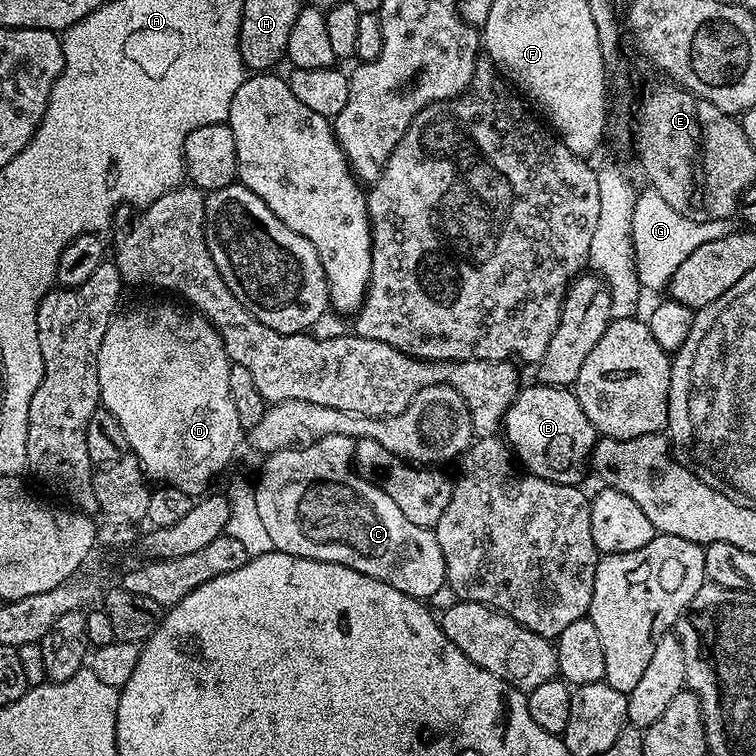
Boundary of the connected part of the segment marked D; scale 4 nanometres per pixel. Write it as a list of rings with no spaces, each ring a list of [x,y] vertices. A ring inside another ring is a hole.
[[[144,304],[141,308],[132,308],[129,312],[121,311],[113,316],[112,321],[106,326],[106,334],[102,338],[102,346],[98,350],[98,386],[100,387],[101,405],[106,410],[110,410],[110,414],[118,420],[118,426],[122,426],[122,434],[126,438],[131,455],[133,452],[137,462],[140,463],[139,471],[157,485],[177,488],[185,492],[187,496],[200,498],[211,489],[208,487],[219,478],[220,471],[235,458],[236,447],[239,446],[240,440],[242,444],[246,432],[240,426],[238,410],[234,410],[234,402],[230,398],[232,364],[224,349],[222,338],[216,333],[214,325],[205,320],[199,312],[180,308],[175,308],[172,304]]]

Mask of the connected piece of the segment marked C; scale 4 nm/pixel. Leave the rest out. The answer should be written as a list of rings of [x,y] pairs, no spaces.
[[[317,442],[299,448],[283,448],[277,452],[271,453],[267,457],[264,469],[260,472],[260,481],[255,481],[255,490],[257,494],[257,504],[259,517],[262,518],[263,525],[266,526],[267,533],[273,542],[275,551],[285,552],[291,556],[301,556],[311,560],[321,560],[322,562],[334,562],[342,566],[350,566],[370,578],[378,578],[386,582],[386,586],[394,586],[394,590],[402,590],[402,594],[410,594],[415,600],[428,602],[436,590],[446,584],[446,562],[442,558],[442,546],[438,546],[438,538],[435,531],[431,528],[414,526],[402,510],[398,510],[398,505],[390,499],[390,494],[386,494],[378,486],[374,486],[368,480],[364,479],[354,467],[354,448],[348,442]]]

